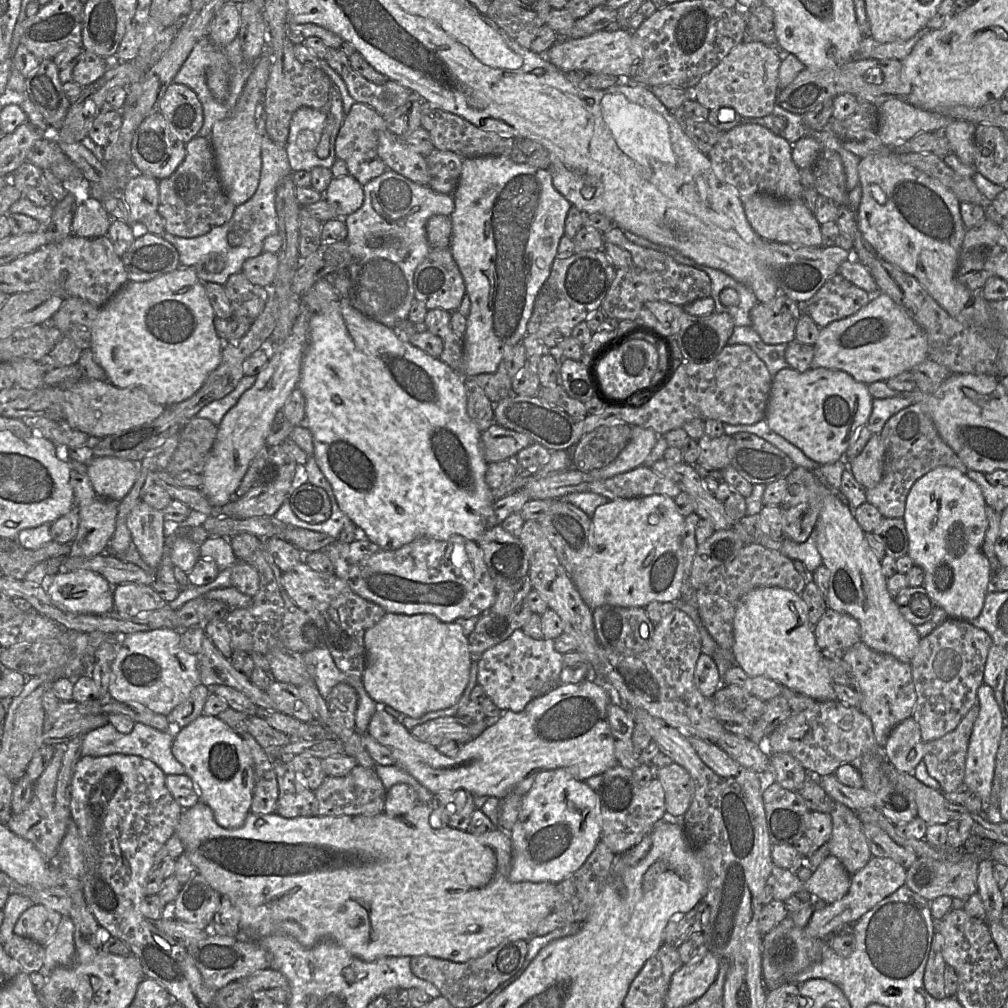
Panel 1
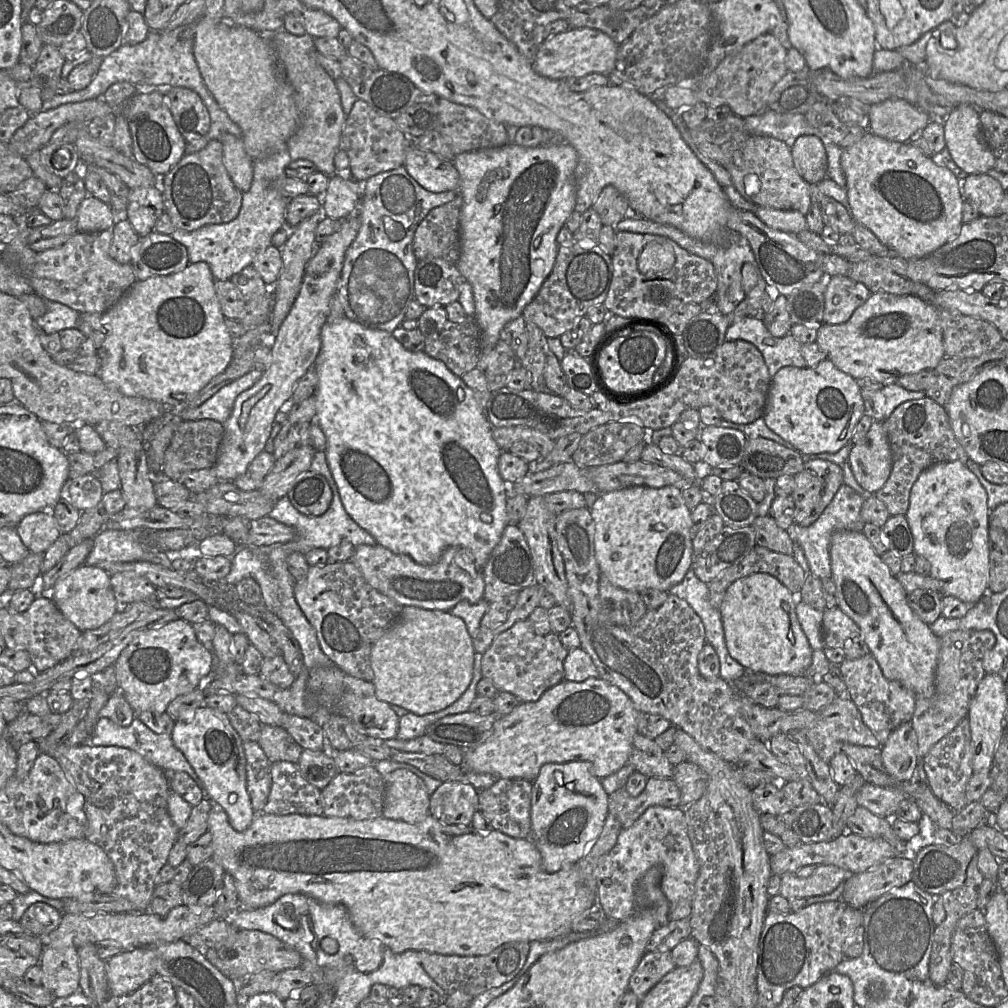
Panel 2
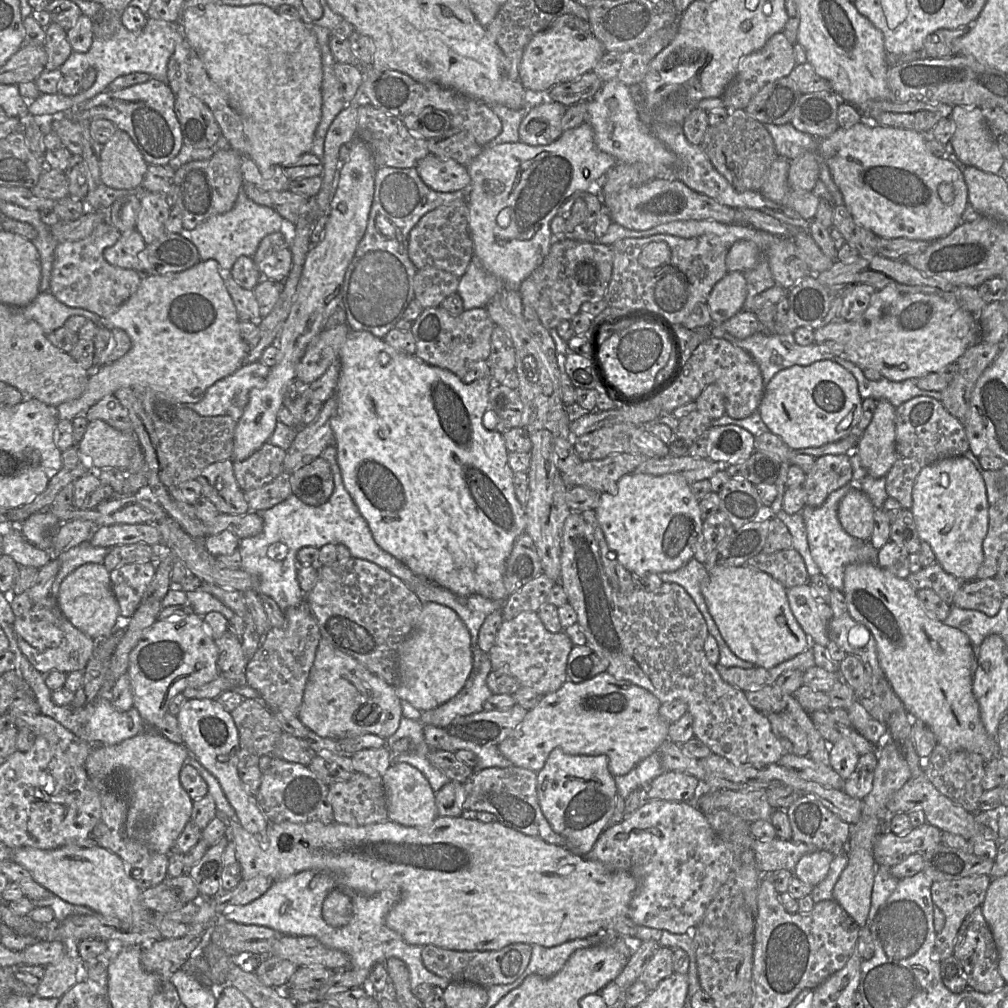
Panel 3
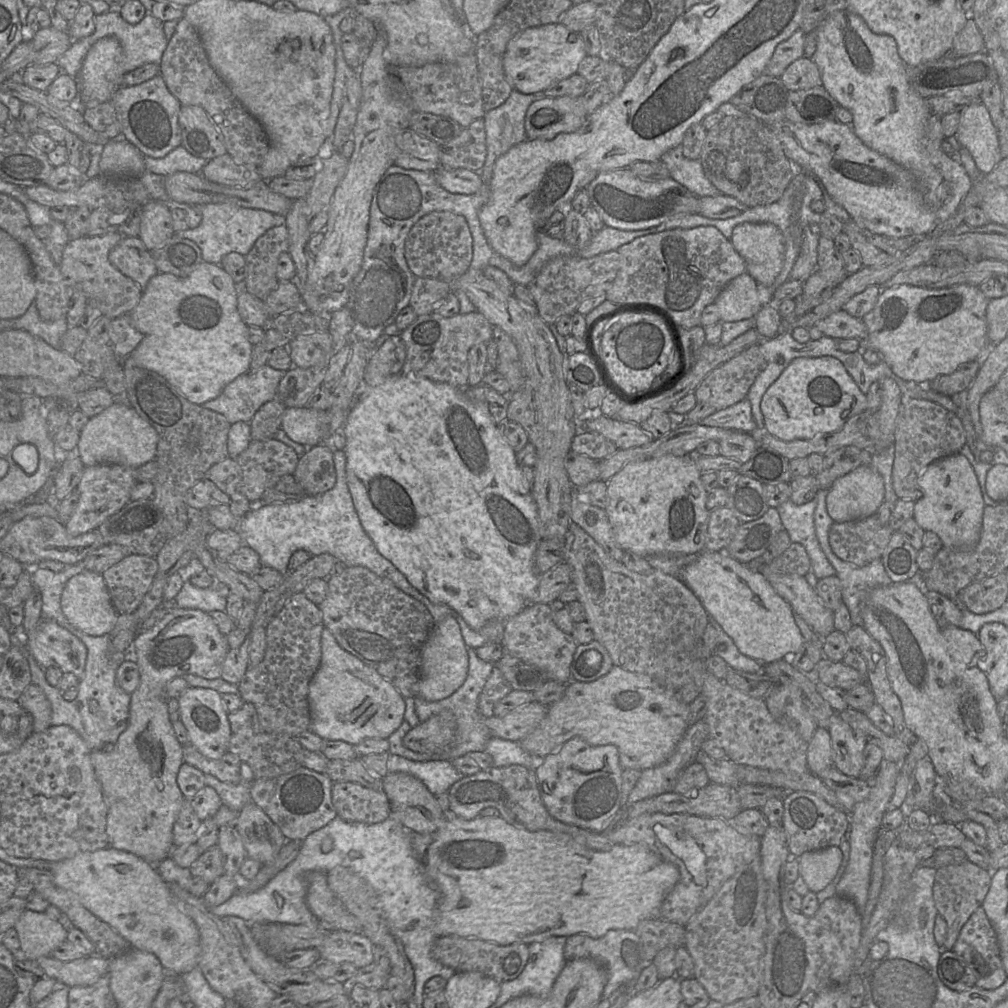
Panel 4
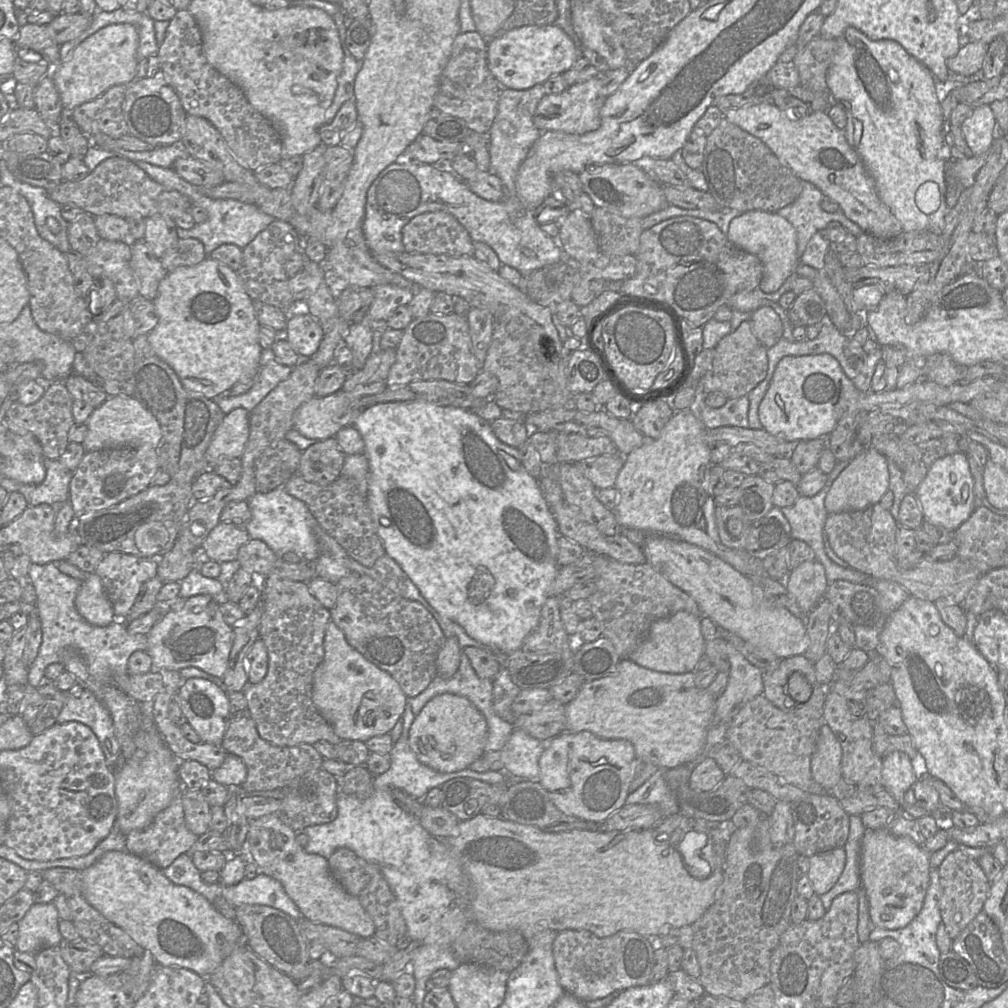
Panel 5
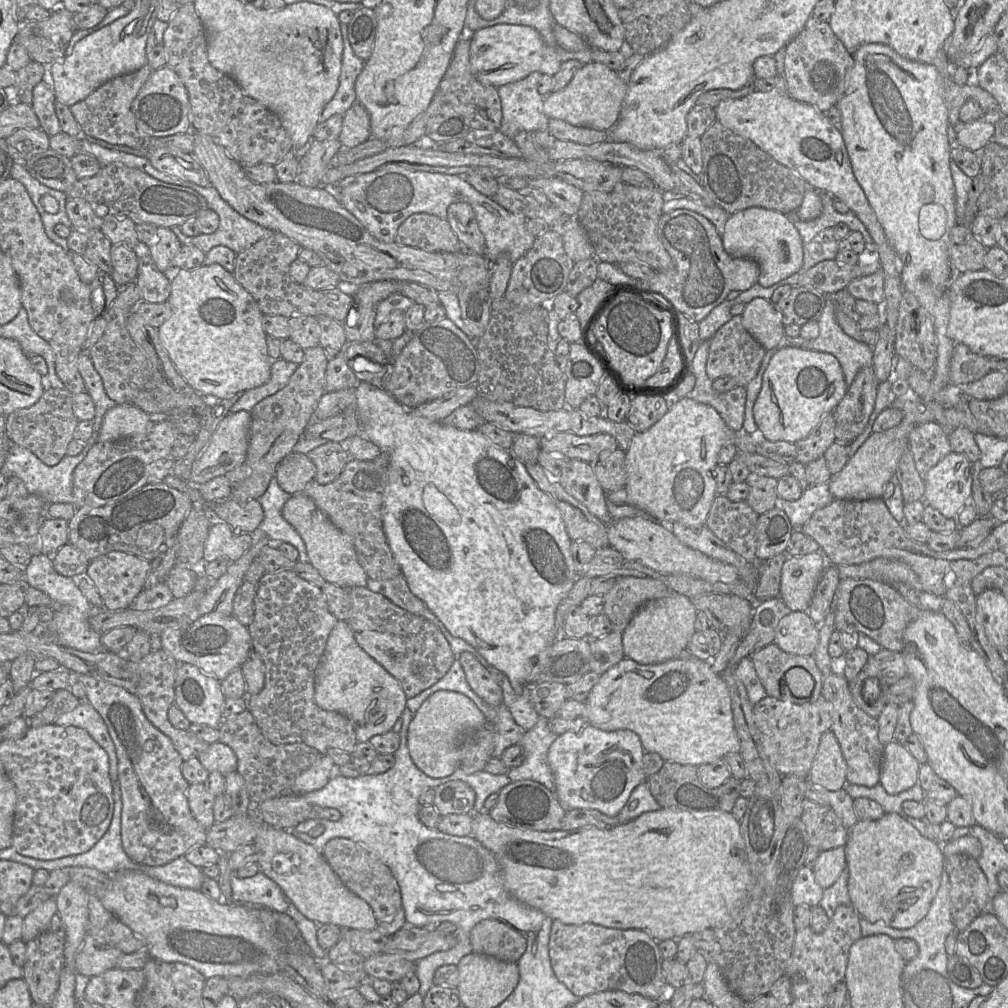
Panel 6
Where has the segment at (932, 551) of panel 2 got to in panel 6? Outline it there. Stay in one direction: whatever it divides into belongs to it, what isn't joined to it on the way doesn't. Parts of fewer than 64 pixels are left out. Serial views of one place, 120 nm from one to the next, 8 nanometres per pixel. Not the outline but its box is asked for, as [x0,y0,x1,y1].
[923,452,972,519]

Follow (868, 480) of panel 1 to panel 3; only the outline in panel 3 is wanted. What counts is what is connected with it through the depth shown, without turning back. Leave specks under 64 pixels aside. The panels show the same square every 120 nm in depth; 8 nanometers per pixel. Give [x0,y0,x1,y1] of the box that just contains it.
[854,400,895,478]

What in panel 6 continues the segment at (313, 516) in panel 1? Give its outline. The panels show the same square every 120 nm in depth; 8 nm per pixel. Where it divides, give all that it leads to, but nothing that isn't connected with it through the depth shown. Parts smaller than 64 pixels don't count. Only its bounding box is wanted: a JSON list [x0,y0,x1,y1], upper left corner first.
[306,441,350,485]

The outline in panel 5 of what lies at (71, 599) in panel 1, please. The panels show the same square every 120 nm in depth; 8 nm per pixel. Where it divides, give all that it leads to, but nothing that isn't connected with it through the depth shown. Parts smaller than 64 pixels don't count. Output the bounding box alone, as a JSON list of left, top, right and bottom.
[75,573,117,627]

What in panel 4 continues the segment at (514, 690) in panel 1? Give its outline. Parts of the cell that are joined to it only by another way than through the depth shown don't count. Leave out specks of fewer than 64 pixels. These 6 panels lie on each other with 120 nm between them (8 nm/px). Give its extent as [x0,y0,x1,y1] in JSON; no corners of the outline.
[502,604,578,684]

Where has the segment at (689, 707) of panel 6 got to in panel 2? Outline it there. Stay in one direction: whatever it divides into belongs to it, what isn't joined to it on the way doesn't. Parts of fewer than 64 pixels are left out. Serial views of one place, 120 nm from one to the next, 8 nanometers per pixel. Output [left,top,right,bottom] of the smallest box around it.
[462,677,639,783]

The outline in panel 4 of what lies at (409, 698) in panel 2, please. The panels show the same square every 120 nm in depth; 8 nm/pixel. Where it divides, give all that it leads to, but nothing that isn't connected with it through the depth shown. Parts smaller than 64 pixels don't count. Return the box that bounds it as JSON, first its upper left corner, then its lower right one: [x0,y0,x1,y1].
[417,616,468,702]

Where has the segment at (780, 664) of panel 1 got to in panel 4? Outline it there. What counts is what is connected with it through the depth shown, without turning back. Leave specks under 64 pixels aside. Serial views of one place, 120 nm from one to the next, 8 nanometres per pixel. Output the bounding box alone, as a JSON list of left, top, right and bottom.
[681,548,804,665]

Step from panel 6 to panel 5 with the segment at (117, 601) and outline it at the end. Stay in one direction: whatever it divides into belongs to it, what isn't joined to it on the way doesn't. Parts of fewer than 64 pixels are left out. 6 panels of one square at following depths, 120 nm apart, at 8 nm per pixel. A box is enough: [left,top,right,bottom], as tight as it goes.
[95,552,158,618]

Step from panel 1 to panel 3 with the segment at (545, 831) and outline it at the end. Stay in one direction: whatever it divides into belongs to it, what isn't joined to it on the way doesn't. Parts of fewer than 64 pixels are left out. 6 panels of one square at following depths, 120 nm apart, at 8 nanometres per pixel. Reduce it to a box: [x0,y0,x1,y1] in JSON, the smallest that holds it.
[537,748,617,856]

